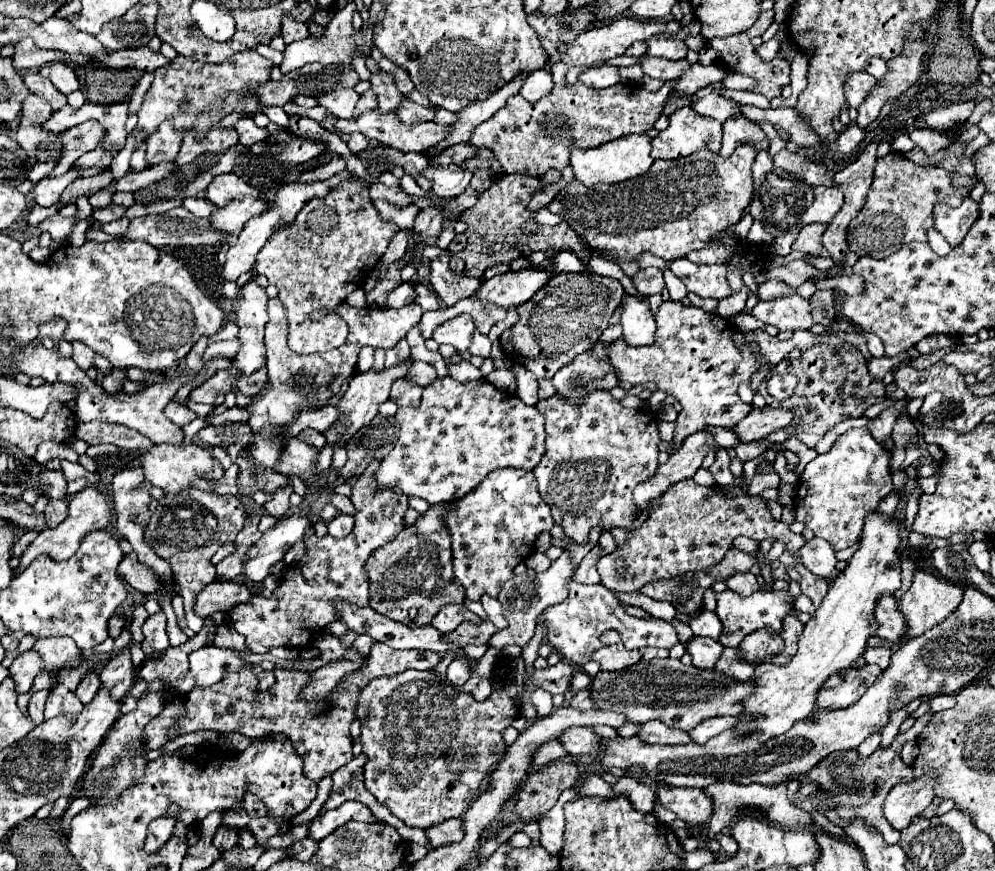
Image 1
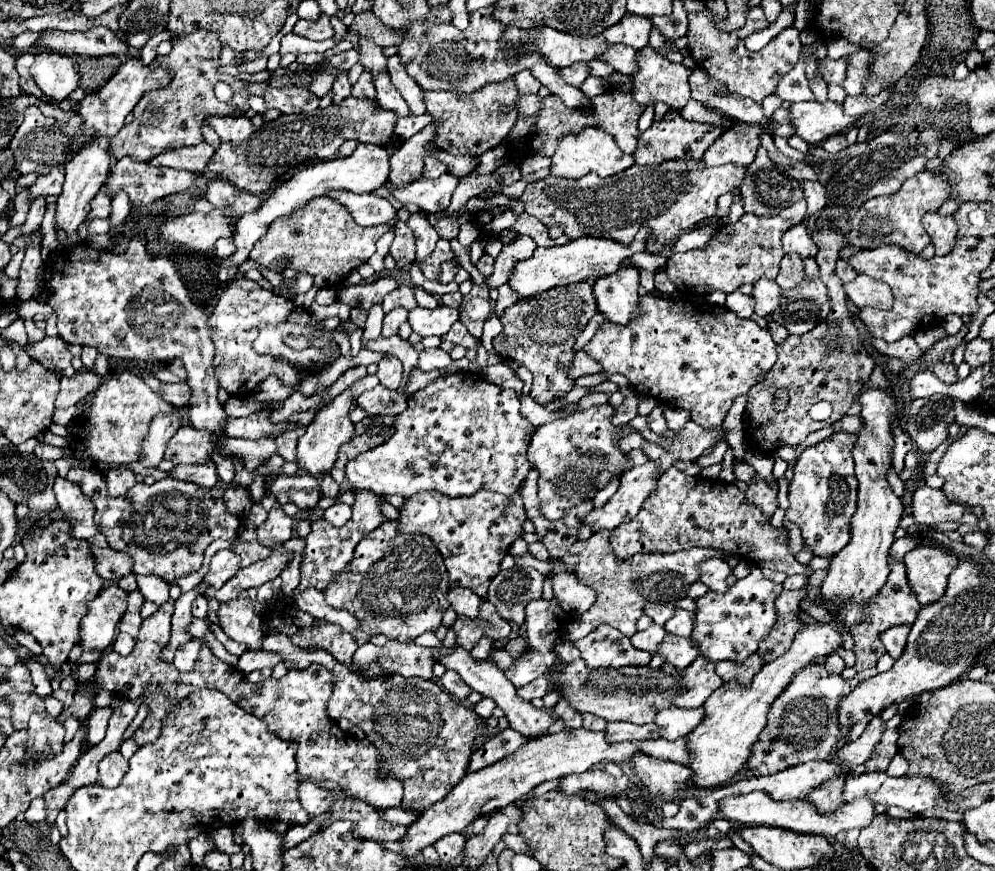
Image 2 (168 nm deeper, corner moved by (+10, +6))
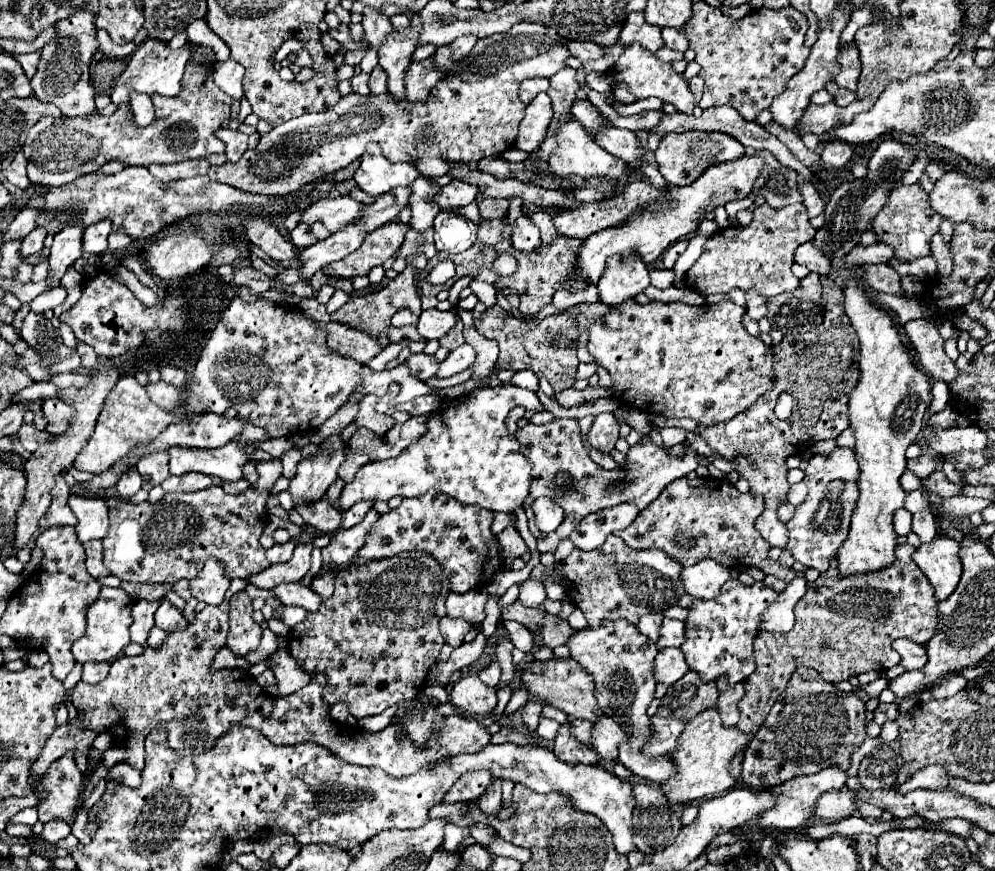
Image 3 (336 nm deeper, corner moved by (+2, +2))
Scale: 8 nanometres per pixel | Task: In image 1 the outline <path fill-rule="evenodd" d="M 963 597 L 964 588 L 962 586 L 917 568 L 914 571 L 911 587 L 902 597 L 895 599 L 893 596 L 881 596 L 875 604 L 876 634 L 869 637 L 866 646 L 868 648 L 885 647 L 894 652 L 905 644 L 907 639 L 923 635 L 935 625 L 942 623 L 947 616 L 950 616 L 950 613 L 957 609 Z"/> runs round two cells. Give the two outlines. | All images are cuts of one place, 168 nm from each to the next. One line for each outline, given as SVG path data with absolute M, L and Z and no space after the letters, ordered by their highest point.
M917 568L916 571L914 571L911 587L898 599L899 612L903 614L905 620L905 634L895 642L882 640L881 637L878 637L878 634L873 634L869 637L866 646L868 648L885 647L894 652L896 649L899 649L901 645L905 644L907 639L923 635L923 633L926 633L929 629L935 627L935 625L942 623L947 616L950 616L950 613L953 613L955 609L957 609L963 597L964 588L962 588L962 586L955 585L940 578L939 575L933 575Z
M881 596L875 604L876 634L882 640L895 642L905 634L906 625L903 614L899 612L898 599L893 596Z

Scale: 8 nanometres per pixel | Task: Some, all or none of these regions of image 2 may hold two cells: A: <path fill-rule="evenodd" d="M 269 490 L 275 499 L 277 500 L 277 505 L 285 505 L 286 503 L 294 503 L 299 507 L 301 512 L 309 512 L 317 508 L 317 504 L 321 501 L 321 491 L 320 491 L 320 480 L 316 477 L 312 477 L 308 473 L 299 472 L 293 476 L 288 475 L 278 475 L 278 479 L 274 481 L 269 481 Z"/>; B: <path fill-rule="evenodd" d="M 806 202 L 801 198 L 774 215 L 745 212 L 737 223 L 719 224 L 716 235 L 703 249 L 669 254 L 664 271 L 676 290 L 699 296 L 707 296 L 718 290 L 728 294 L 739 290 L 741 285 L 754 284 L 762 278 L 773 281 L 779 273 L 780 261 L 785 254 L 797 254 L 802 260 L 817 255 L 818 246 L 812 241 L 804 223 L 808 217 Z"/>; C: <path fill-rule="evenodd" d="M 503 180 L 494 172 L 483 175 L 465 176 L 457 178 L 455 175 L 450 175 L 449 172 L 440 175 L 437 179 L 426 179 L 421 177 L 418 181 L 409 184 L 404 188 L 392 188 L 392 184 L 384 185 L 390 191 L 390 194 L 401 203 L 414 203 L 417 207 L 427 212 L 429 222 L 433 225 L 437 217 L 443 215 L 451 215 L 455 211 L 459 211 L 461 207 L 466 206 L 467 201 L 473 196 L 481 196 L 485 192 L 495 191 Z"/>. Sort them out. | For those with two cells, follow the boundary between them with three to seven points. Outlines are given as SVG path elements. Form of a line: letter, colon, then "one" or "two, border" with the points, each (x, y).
A: one
B: two, border (803, 222), (798, 222), (791, 226), (781, 236), (781, 248), (786, 253)
C: two, border (459, 178), (448, 206), (443, 211), (428, 214)

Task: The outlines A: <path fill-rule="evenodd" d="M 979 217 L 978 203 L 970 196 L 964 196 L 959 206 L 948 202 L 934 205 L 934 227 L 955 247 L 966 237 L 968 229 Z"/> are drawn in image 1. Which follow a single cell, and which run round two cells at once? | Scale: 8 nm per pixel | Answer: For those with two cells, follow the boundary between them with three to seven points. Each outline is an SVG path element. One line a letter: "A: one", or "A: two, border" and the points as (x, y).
A: one

